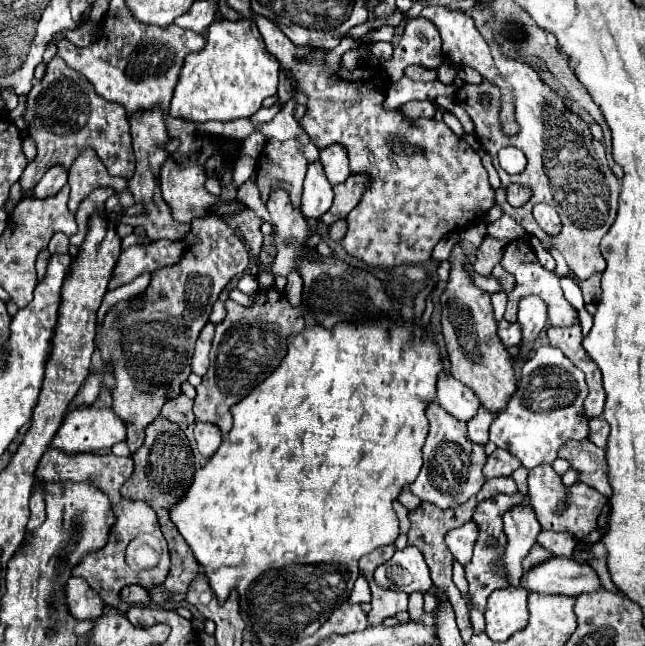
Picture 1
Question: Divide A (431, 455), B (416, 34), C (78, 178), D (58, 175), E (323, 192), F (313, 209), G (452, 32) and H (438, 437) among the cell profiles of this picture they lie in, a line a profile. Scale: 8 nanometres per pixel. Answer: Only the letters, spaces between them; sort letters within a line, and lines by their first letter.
A H
B
C
D
E F
G

